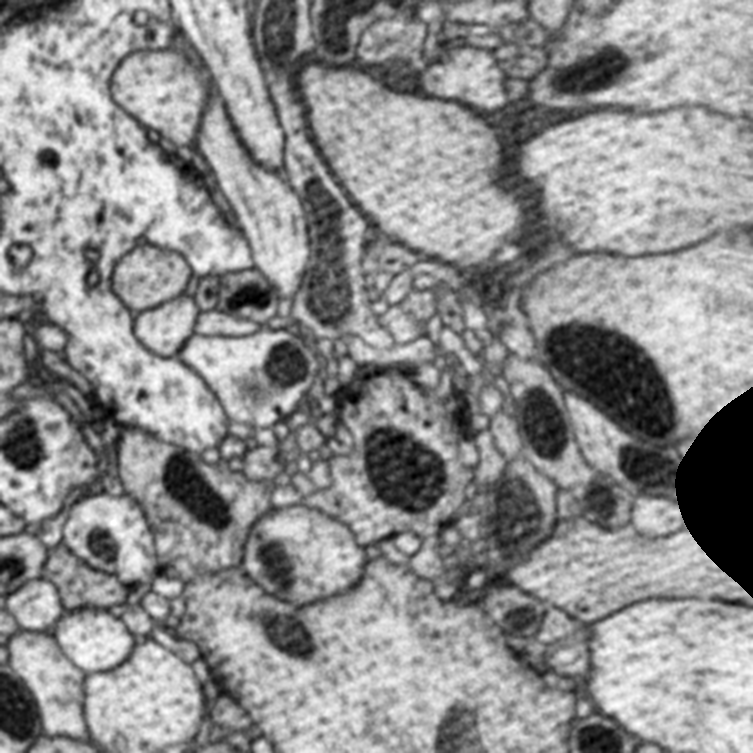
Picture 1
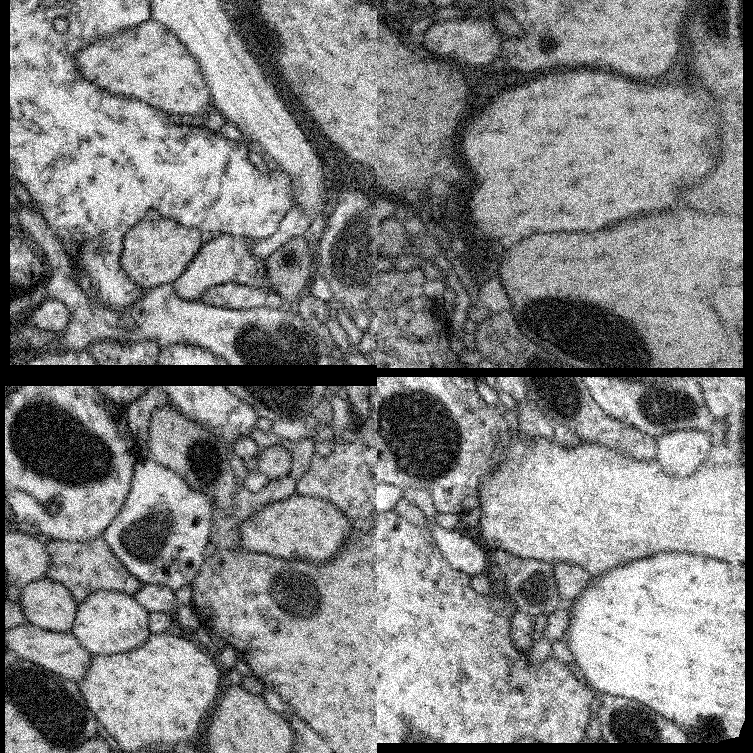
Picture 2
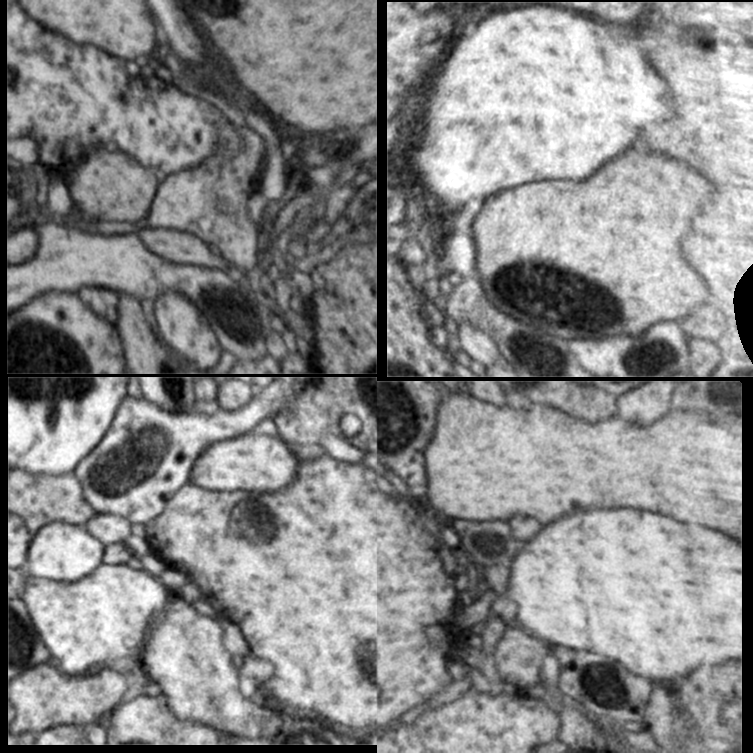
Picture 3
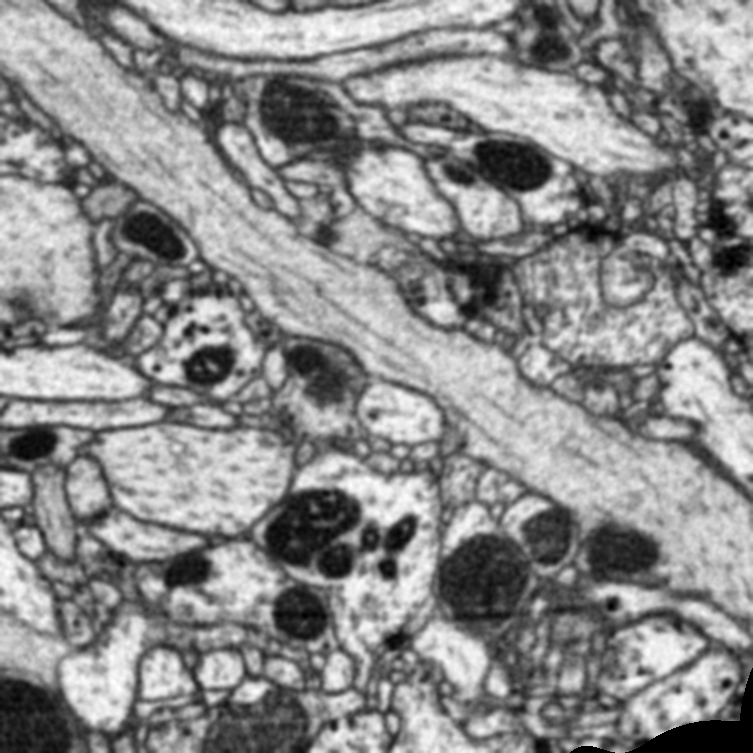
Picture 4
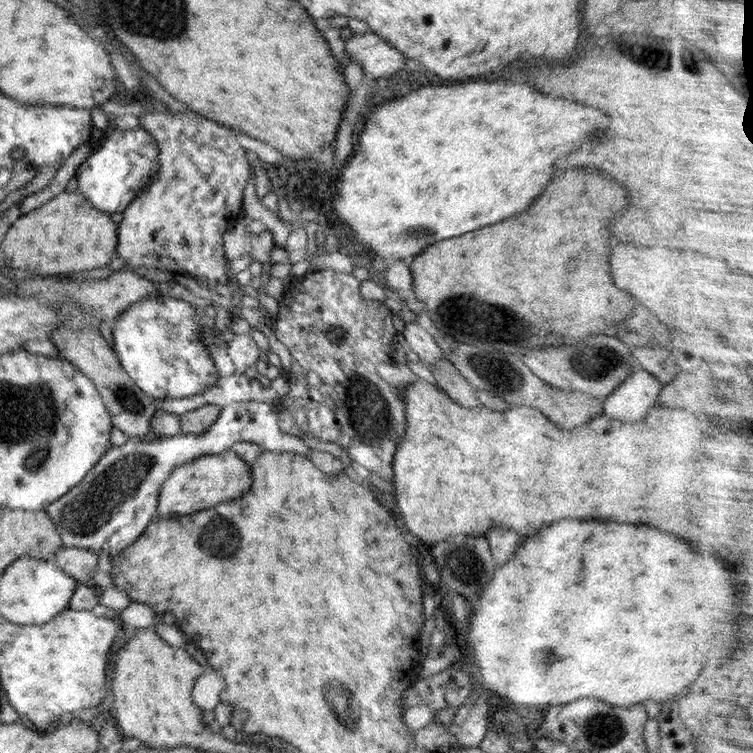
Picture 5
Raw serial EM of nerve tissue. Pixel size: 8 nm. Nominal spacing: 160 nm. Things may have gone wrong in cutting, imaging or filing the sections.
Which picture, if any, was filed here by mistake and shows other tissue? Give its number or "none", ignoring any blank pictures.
4

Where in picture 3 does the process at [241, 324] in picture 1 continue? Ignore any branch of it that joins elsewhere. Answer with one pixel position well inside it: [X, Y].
[168, 245]

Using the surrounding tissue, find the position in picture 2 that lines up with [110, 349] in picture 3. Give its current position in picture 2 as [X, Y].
[127, 420]

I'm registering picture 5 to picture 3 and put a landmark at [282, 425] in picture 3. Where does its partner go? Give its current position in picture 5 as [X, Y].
[259, 439]

